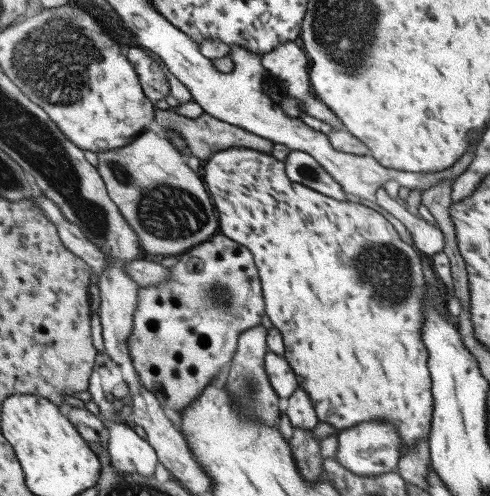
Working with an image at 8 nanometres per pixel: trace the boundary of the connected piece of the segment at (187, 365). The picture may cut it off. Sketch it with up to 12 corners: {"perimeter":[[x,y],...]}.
{"perimeter":[[218,232],[138,287],[128,347],[161,408],[185,408],[264,302]]}

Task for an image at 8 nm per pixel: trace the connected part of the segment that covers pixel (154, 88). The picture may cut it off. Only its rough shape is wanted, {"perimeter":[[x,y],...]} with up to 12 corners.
{"perimeter":[[139,47],[125,54],[153,104],[169,94],[161,67]]}

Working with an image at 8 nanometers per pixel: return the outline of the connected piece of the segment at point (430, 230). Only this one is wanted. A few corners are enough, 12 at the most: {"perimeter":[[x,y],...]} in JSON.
{"perimeter":[[383,189],[375,203],[392,214],[412,238],[412,246],[428,259],[442,251],[437,224],[409,213]]}

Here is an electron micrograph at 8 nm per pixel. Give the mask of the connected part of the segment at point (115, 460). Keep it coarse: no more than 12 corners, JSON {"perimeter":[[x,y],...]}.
{"perimeter":[[84,407],[105,426],[109,463],[118,473],[153,476],[153,448],[125,422]]}

